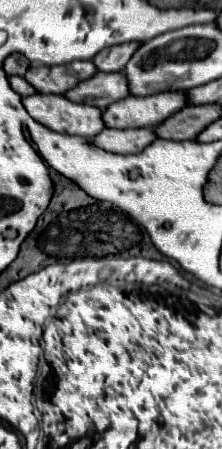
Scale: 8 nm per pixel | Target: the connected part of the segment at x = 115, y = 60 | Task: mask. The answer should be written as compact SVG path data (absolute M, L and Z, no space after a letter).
M119 44L105 48L93 56L93 64L99 72L121 72L129 58L133 56L133 52L137 50L137 46L141 44Z

